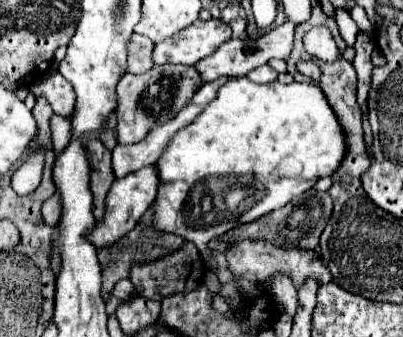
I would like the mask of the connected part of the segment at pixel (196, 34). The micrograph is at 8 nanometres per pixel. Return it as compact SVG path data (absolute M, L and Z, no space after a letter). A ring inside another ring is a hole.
M198 20L188 30L180 30L176 38L158 42L154 50L154 64L196 64L214 54L224 42L232 38L230 24L222 20Z

